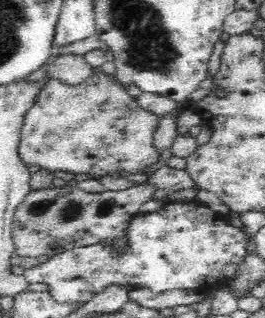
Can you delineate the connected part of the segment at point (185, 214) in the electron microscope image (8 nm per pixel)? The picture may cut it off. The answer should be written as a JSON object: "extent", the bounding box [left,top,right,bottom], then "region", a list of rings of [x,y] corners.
{"extent":[25,198,246,302],"region":[[[172,198],[172,204],[154,212],[138,213],[128,229],[130,248],[124,254],[117,254],[105,243],[79,246],[53,254],[40,264],[26,267],[25,280],[30,283],[45,283],[58,302],[88,301],[112,284],[130,290],[153,290],[156,294],[168,290],[211,291],[217,284],[226,283],[236,272],[235,266],[246,254],[244,231],[232,226],[228,217],[212,211],[198,199],[183,202]]]}

